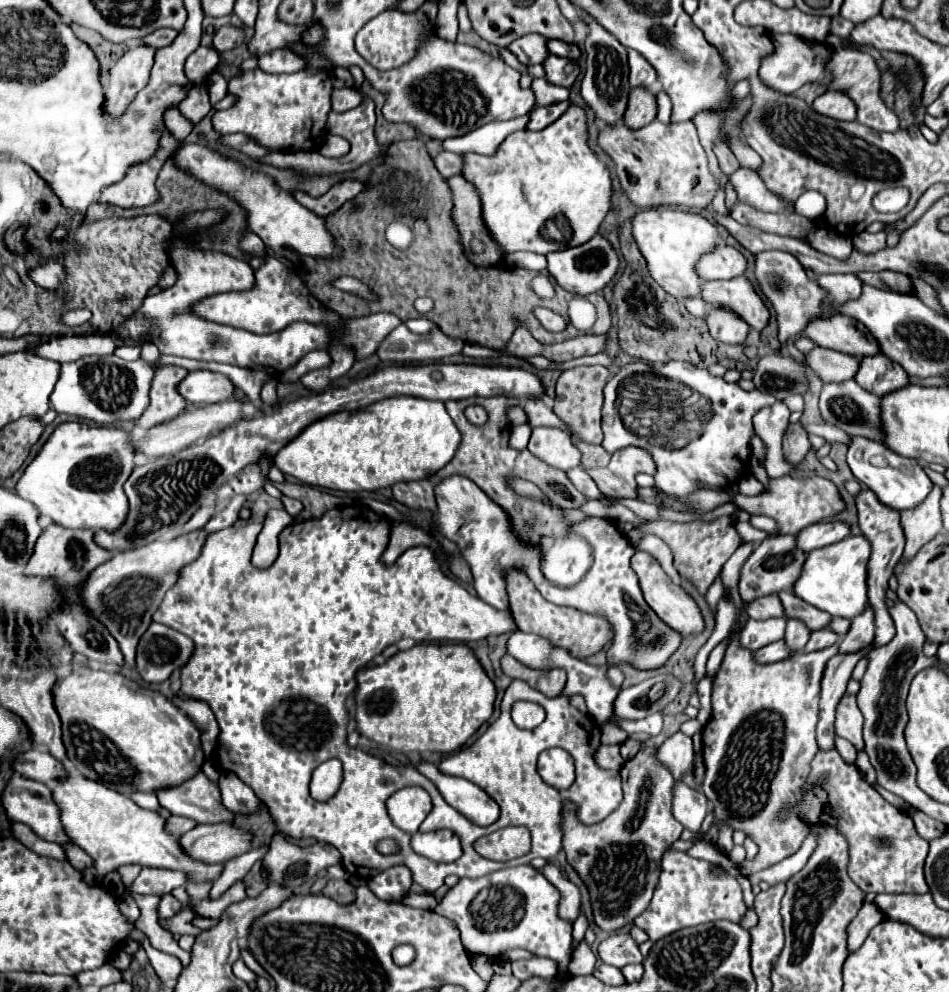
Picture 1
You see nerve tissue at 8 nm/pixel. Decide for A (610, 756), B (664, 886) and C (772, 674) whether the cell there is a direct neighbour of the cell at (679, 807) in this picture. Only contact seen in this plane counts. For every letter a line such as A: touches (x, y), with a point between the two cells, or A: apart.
A: apart
B: apart
C: touches (705, 796)

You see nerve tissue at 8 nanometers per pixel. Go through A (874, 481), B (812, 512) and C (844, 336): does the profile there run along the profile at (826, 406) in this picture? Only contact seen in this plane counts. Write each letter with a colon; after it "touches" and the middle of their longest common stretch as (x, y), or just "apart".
A: touches (867, 439)
B: apart
C: apart

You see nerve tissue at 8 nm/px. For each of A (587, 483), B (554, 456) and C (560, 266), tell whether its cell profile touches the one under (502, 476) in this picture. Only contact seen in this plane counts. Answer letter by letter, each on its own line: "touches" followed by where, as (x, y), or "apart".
A: touches (575, 486)
B: touches (543, 461)
C: apart

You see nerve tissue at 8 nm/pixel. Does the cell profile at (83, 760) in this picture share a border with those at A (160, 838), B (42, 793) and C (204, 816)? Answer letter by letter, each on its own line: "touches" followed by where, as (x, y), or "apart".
A: touches (105, 786)
B: apart
C: touches (179, 783)

